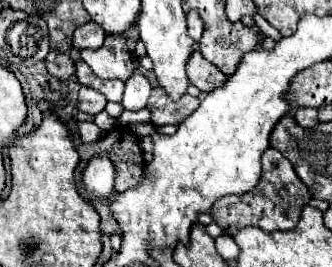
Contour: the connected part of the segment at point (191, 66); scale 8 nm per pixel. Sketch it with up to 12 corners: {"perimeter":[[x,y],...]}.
{"perimeter":[[195,49],[187,77],[201,91],[211,91],[225,75]]}

